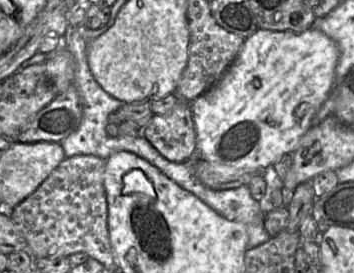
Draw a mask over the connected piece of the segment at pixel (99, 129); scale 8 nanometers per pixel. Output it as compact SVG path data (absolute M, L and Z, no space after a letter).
M69 25L66 34L61 37L61 47L67 50L72 56L74 85L77 88L83 109L78 128L60 141L65 157L92 155L106 160L116 152L129 151L147 160L174 182L186 182L190 176L190 165L188 163L169 161L144 136L129 137L118 135L117 137L111 137L107 134L106 126L108 125L109 114L120 109L125 103L110 96L94 79L87 60L87 43L81 35L80 29L69 27Z

